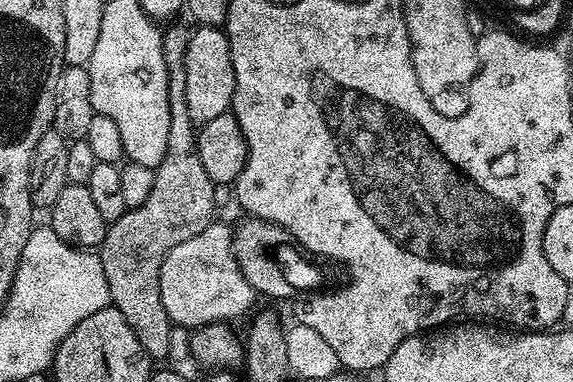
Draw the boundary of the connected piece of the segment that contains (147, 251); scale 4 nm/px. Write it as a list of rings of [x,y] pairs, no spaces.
[[[170,26],[162,30],[164,68],[168,72],[168,148],[164,160],[154,167],[148,200],[127,208],[120,220],[109,223],[100,247],[111,303],[120,316],[124,316],[128,328],[136,332],[140,348],[144,348],[151,360],[168,358],[169,340],[175,326],[164,309],[164,300],[160,300],[160,264],[164,264],[164,256],[168,256],[176,244],[200,236],[200,232],[204,232],[204,228],[216,218],[216,185],[197,154],[198,130],[192,116],[188,116],[188,99],[184,96],[184,56],[188,52],[191,33],[191,27],[186,26]]]

